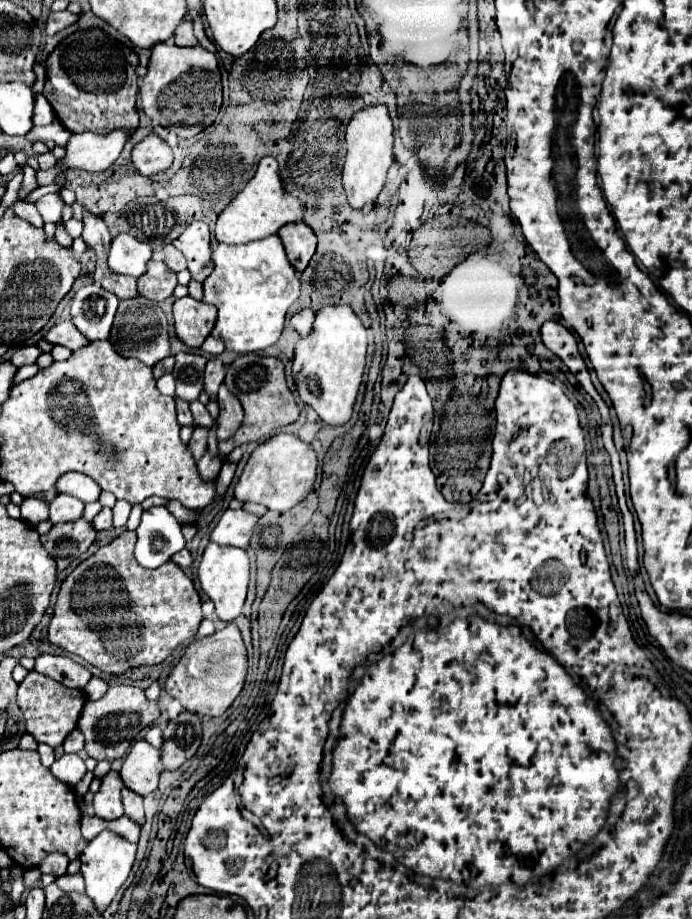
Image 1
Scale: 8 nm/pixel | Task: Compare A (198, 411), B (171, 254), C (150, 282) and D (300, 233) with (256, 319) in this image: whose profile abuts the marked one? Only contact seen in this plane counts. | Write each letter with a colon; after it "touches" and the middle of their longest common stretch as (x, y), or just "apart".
A: apart
B: apart
C: apart
D: touches (286, 254)

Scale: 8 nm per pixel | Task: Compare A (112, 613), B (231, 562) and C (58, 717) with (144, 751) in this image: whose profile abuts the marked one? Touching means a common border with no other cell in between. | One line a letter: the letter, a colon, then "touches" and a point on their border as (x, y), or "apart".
A: apart
B: apart
C: apart

